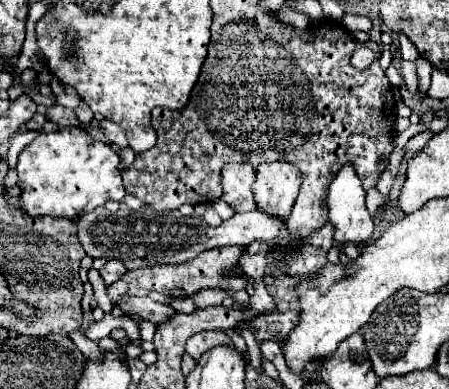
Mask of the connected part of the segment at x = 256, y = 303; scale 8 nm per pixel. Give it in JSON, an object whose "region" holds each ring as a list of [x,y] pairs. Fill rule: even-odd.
{"region":[[[255,280],[253,282],[253,290],[251,290],[251,298],[247,304],[243,304],[245,308],[251,308],[255,310],[257,314],[255,316],[263,316],[263,314],[275,314],[277,312],[277,306],[273,302],[273,298],[267,294],[265,290],[265,284],[261,280]]]}

